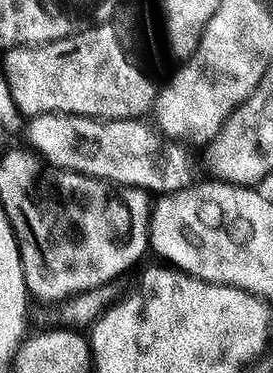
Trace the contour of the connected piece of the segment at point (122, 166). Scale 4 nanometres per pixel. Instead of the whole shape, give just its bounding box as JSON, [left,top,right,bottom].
[26,113,192,196]

